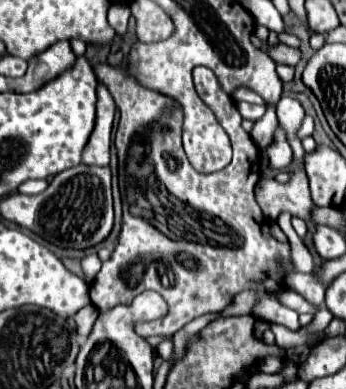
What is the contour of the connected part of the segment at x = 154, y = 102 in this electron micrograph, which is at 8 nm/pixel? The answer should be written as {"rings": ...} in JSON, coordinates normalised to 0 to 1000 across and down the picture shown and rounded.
{"rings":[[[303,162],[275,167],[280,208],[298,213],[344,290],[350,311],[332,347],[332,378],[344,398],[344,481],[355,506],[355,584],[344,604],[344,625],[327,645],[327,656],[298,671],[292,697],[275,707],[263,728],[263,779],[286,789],[286,799],[309,799],[344,779],[379,779],[379,769],[425,743],[454,748],[483,779],[488,805],[471,820],[436,825],[436,830],[402,830],[396,851],[402,861],[442,866],[442,861],[483,861],[494,866],[517,846],[529,846],[546,825],[564,815],[598,810],[598,805],[645,805],[668,779],[673,763],[697,748],[737,748],[743,779],[725,794],[725,810],[737,820],[760,820],[777,830],[806,830],[835,846],[858,846],[858,805],[835,789],[824,789],[801,763],[812,748],[824,748],[818,728],[835,702],[847,702],[847,671],[841,671],[841,630],[835,620],[812,625],[801,620],[783,594],[777,573],[737,517],[737,476],[749,465],[749,414],[754,393],[743,373],[731,368],[725,347],[697,326],[697,290],[668,254],[645,234],[621,190],[604,175],[572,170],[558,177],[558,208],[564,229],[616,280],[627,311],[656,337],[668,373],[673,373],[673,414],[627,440],[627,445],[569,445],[552,419],[535,404],[529,373],[523,373],[523,326],[529,326],[529,280],[523,270],[465,244],[460,234],[442,234],[419,219],[408,219],[390,198],[379,198],[373,177],[321,177]]]}

